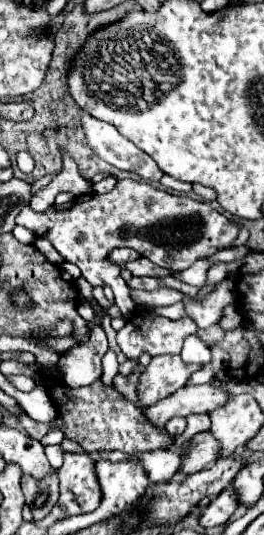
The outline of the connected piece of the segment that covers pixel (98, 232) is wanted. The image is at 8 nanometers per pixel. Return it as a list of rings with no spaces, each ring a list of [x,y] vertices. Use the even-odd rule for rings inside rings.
[[[132,179],[118,181],[110,193],[86,193],[74,197],[68,207],[54,205],[44,213],[36,213],[26,205],[22,213],[18,213],[16,225],[22,225],[36,237],[44,237],[54,243],[54,249],[64,257],[64,261],[78,265],[82,277],[92,287],[108,285],[113,291],[115,304],[126,318],[136,308],[130,288],[120,276],[120,267],[106,261],[114,247],[130,247],[160,267],[184,271],[196,259],[206,257],[206,251],[234,247],[240,245],[242,239],[244,243],[248,241],[246,227],[230,221],[210,203],[202,203],[186,195],[172,195],[150,183]]]

